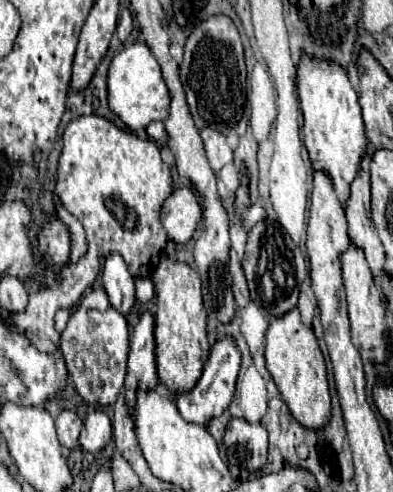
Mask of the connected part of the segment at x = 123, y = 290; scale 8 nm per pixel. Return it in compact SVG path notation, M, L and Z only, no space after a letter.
M111 252L109 256L105 256L101 278L111 304L121 314L127 316L135 304L135 284L133 284L133 276L127 272L127 264L121 254Z

